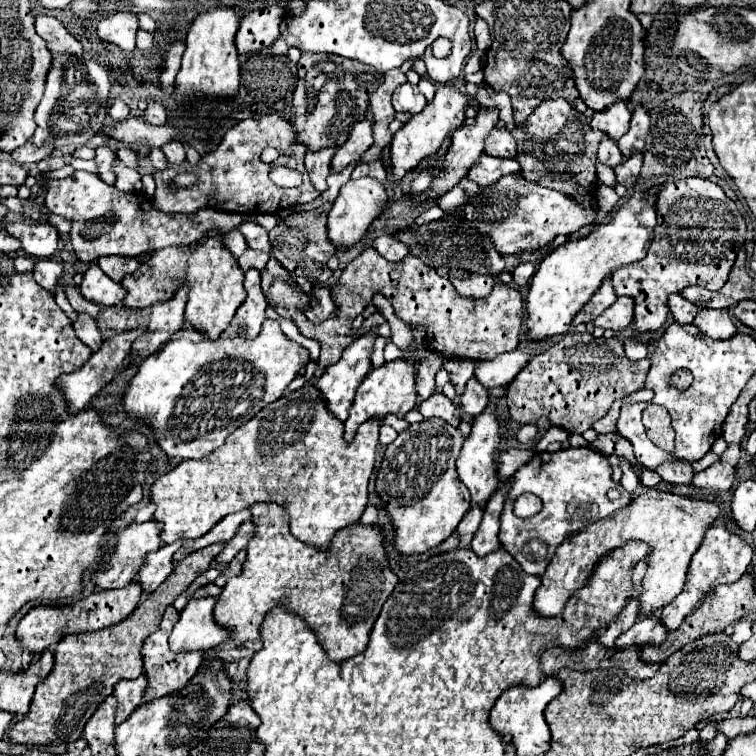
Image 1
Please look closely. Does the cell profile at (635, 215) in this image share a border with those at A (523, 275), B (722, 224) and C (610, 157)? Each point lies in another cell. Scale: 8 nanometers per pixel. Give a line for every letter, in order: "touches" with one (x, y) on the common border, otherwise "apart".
A: touches (531, 277)
B: touches (649, 241)
C: apart

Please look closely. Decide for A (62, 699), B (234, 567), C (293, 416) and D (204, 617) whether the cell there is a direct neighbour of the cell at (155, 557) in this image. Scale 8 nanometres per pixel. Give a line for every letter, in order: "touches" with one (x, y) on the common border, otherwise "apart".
A: touches (162, 582)
B: apart
C: touches (172, 542)
D: apart

